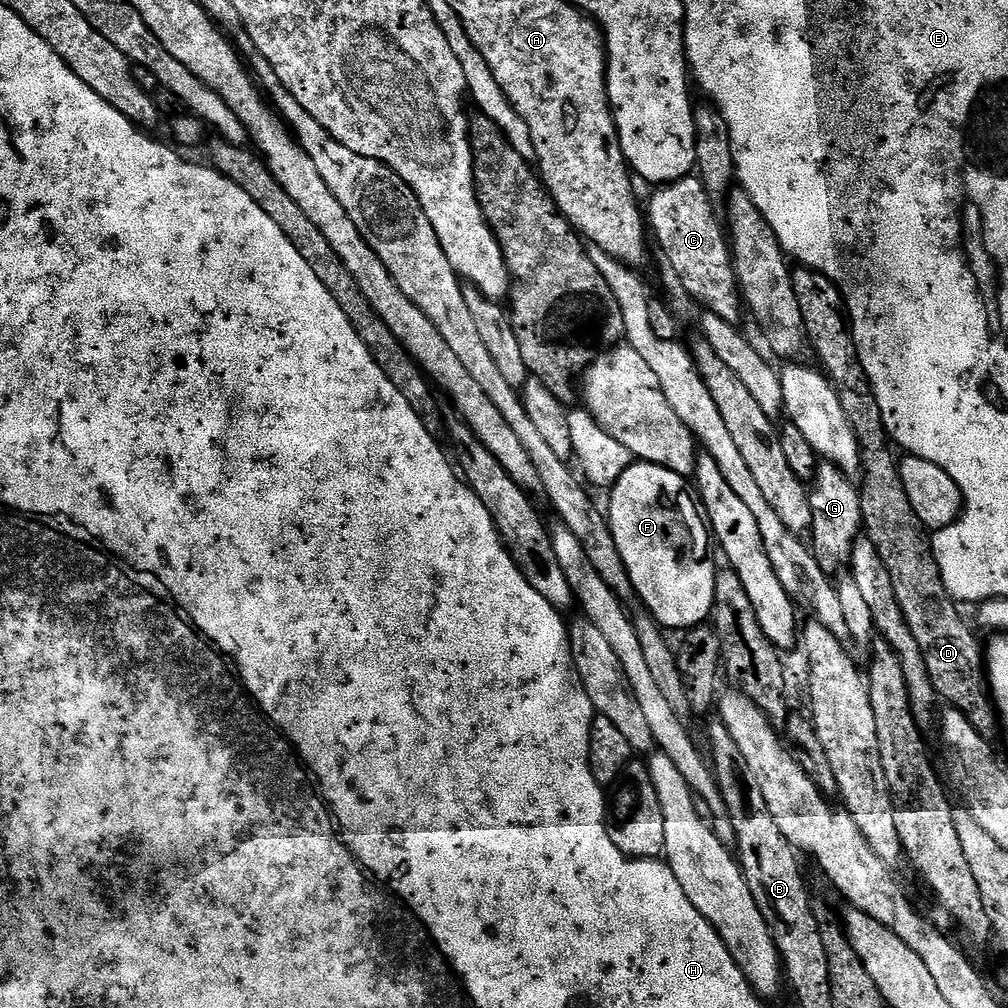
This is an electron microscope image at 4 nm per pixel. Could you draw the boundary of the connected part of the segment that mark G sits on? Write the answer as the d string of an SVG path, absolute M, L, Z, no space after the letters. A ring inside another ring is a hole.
M828 461L817 463L814 487L809 493L812 522L810 547L823 572L832 576L851 561L853 546L863 529L859 487L836 464Z

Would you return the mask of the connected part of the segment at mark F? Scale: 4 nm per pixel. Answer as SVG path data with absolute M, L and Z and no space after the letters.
M634 462L622 474L622 478L618 478L618 482L612 485L608 500L608 508L606 504L606 515L608 525L614 534L614 542L618 546L618 554L622 554L622 562L628 571L628 577L632 582L632 591L638 597L644 599L647 611L654 617L660 627L664 630L672 630L676 624L681 624L684 630L691 630L697 626L703 625L705 621L712 615L712 603L714 602L714 582L718 571L717 565L712 565L712 560L708 557L708 540L710 544L710 528L706 523L705 517L702 515L701 505L698 503L697 497L688 493L689 481L685 477L674 474L674 470L666 470L657 464L645 464L643 462Z

